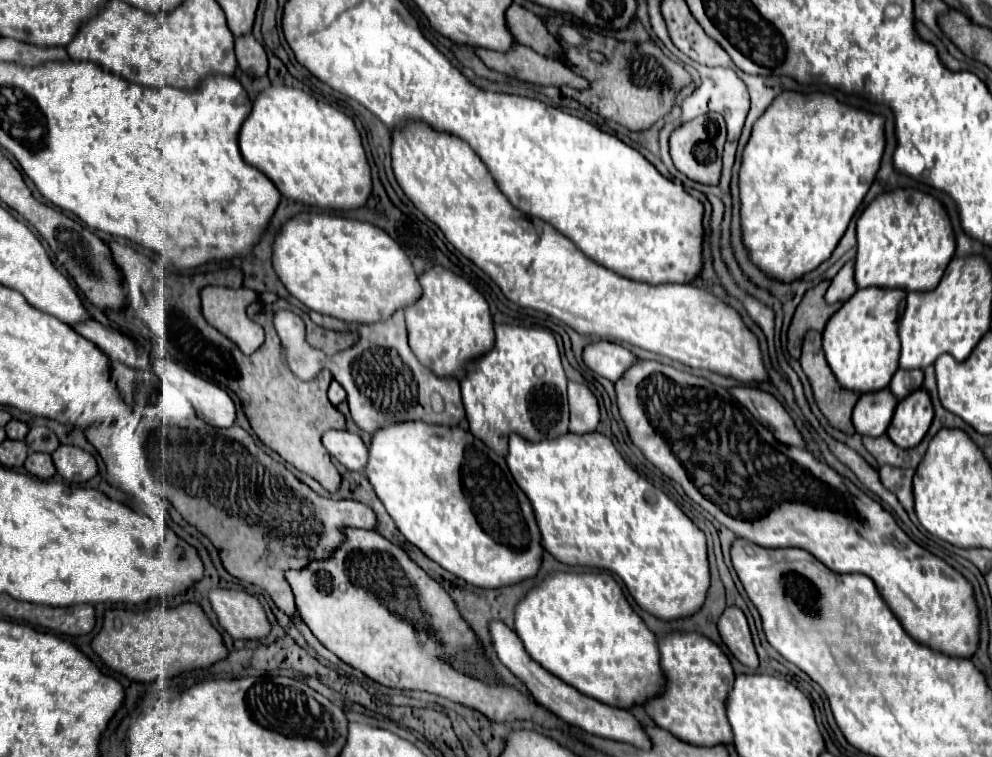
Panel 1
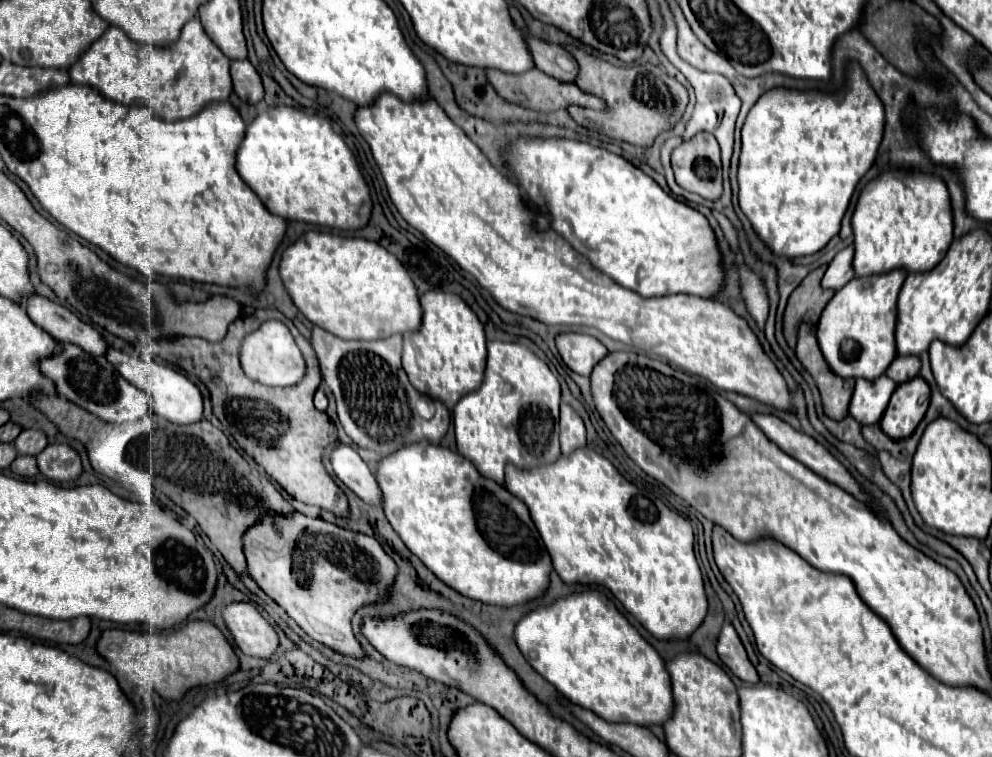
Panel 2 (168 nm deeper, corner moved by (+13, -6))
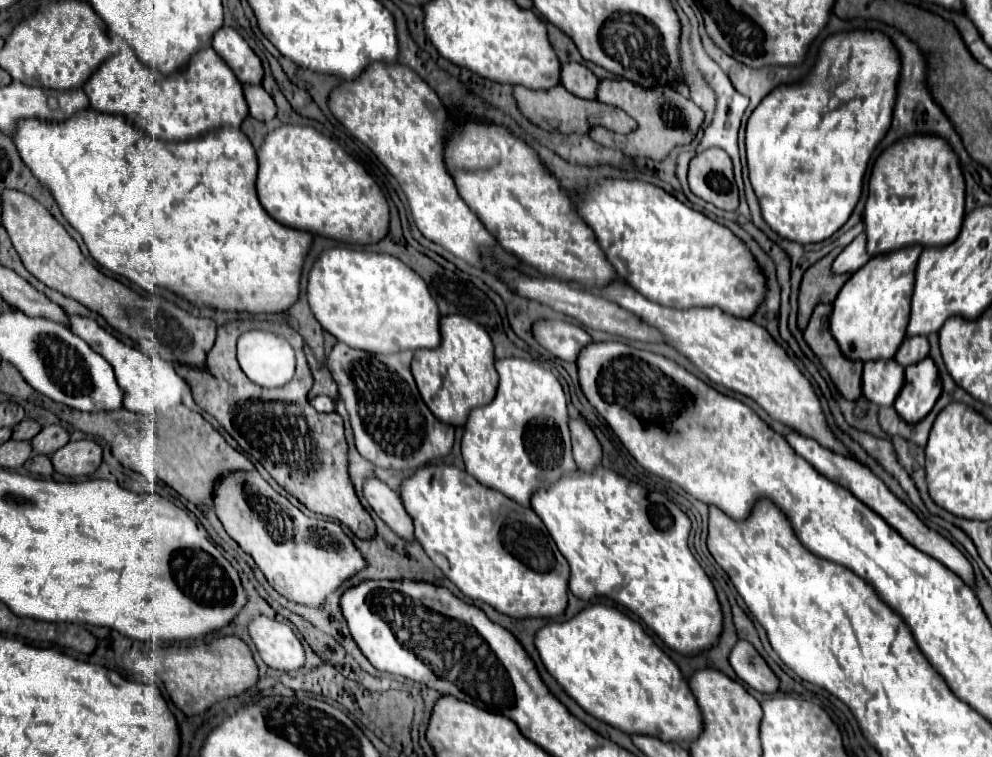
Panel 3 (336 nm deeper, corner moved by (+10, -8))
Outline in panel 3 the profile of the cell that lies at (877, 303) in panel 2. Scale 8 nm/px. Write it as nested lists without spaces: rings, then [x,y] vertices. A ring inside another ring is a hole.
[[[918,246],[914,250],[898,250],[886,258],[870,258],[862,270],[856,270],[842,286],[834,300],[830,316],[830,330],[840,350],[850,360],[878,360],[892,358],[906,338],[906,318],[910,318],[910,290],[914,290],[914,266],[920,258]]]

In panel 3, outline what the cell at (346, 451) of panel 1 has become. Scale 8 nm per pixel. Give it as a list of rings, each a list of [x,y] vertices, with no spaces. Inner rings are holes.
[[[370,478],[370,480],[366,480],[364,496],[366,496],[368,504],[374,508],[374,512],[392,528],[394,534],[398,534],[406,542],[414,540],[412,518],[404,510],[404,504],[394,490],[390,490],[384,482]]]

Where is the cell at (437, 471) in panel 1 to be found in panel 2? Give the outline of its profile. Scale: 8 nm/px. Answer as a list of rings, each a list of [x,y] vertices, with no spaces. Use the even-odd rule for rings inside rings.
[[[423,440],[421,444],[399,448],[399,452],[381,458],[375,480],[383,498],[381,508],[393,530],[439,580],[459,594],[485,604],[515,606],[541,596],[549,586],[549,574],[553,570],[551,558],[535,530],[527,506],[495,480],[483,478],[461,454]]]

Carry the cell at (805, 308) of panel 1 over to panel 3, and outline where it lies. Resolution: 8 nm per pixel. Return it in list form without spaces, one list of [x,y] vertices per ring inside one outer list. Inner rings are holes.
[[[840,248],[832,250],[828,256],[818,260],[816,264],[812,264],[804,272],[802,286],[800,286],[800,296],[798,296],[798,318],[800,318],[800,322],[810,318],[816,304],[834,302],[840,288],[850,278],[850,274],[834,274],[830,270],[838,252],[840,252]]]

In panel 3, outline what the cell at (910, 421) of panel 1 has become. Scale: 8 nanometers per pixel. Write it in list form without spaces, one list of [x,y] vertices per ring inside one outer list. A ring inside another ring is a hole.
[[[926,356],[922,362],[918,362],[918,366],[906,368],[906,382],[894,402],[894,408],[906,422],[920,422],[936,404],[940,392],[942,382],[938,368],[934,360]]]

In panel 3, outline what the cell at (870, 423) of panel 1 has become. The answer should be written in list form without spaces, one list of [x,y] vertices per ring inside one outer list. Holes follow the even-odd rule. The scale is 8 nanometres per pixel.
[[[890,358],[890,362],[866,362],[862,392],[878,406],[892,406],[904,386],[904,368]]]

